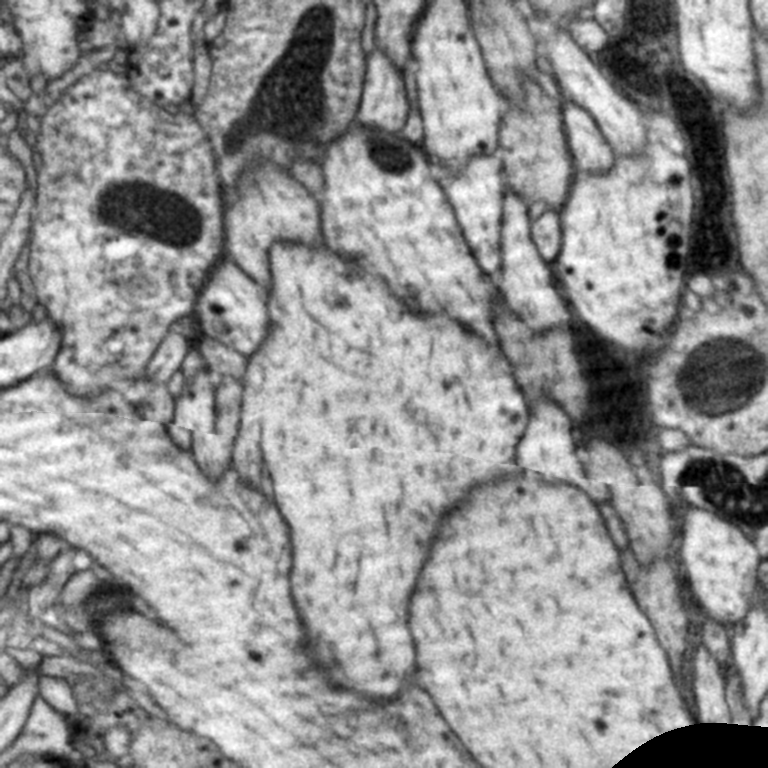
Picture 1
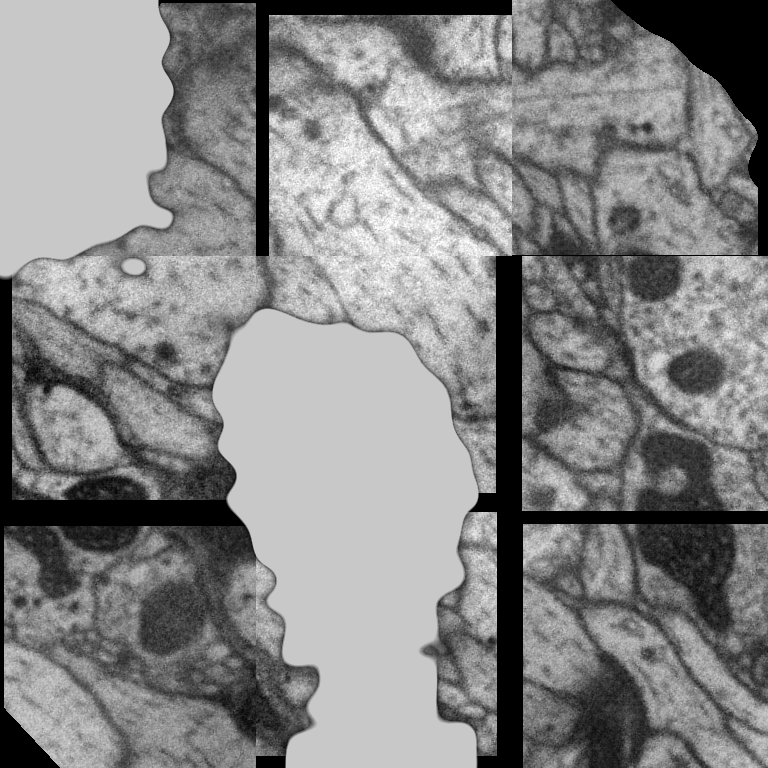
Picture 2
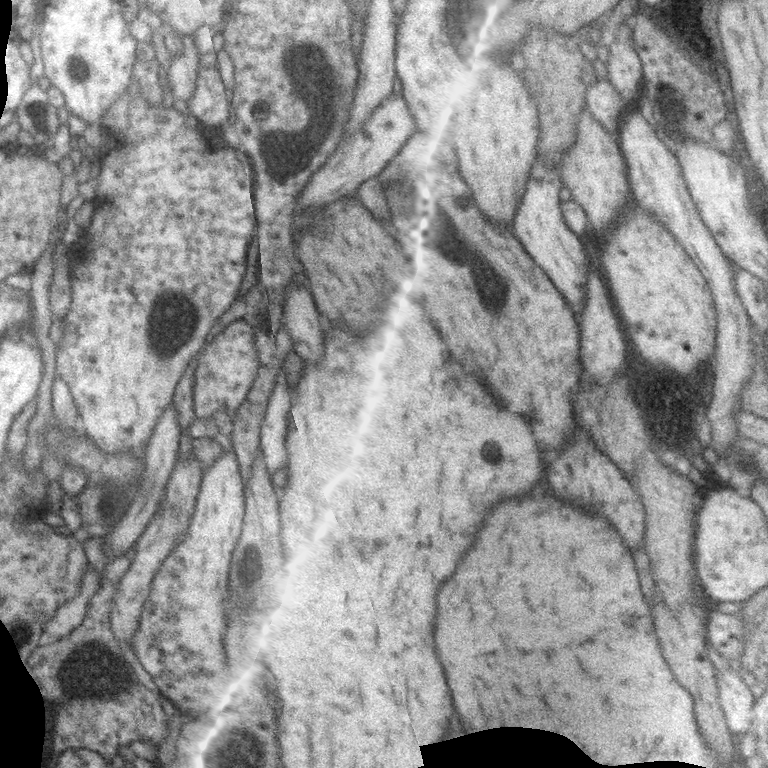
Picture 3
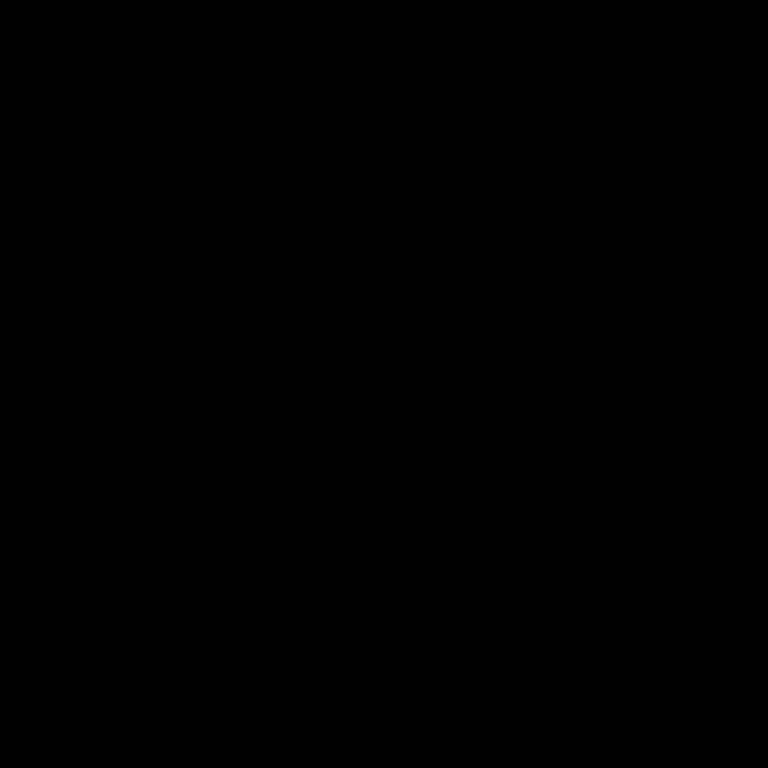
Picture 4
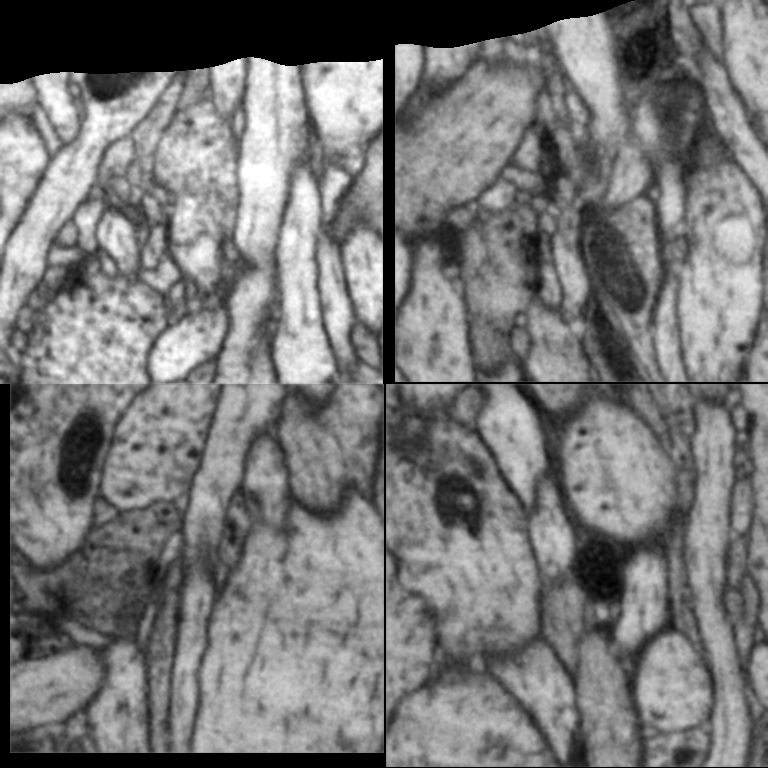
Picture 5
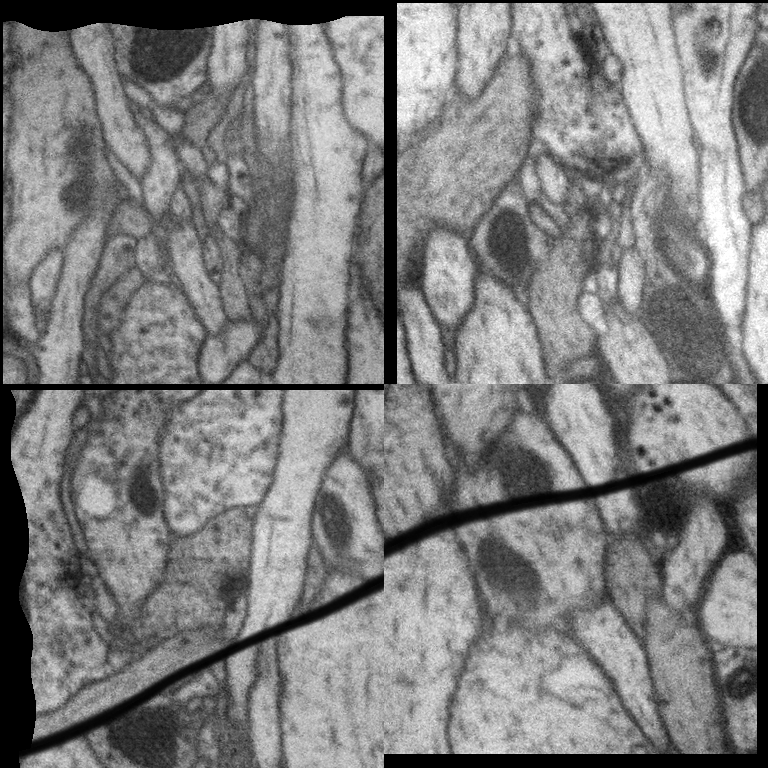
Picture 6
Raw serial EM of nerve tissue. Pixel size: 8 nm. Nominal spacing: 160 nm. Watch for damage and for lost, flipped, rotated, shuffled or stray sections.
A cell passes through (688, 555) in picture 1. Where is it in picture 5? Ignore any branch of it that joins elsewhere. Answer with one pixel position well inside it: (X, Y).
(671, 689)

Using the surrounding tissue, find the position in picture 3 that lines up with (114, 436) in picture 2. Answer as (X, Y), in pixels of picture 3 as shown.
(699, 506)

